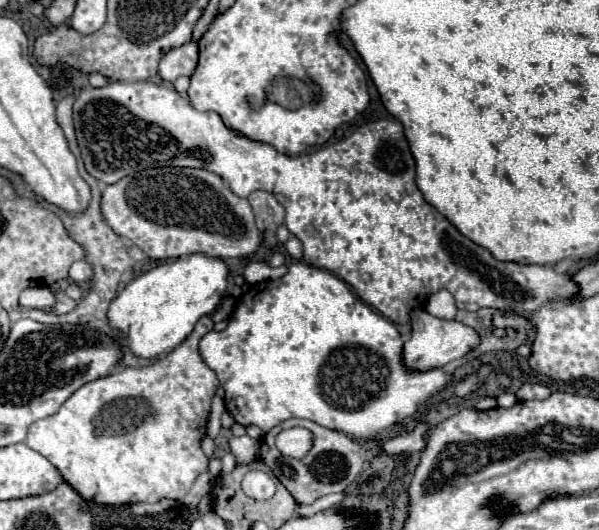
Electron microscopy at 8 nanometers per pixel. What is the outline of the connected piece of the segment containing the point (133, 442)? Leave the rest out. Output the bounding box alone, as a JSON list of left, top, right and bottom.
[25,317,219,505]

